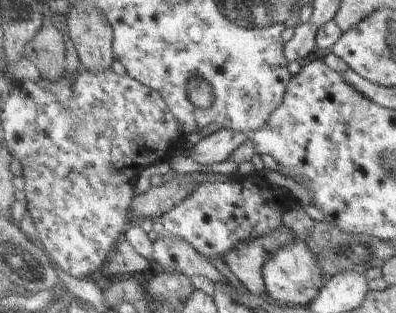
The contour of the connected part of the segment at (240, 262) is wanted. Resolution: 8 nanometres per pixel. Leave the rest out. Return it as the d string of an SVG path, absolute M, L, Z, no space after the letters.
M280 227L270 235L262 235L257 240L234 247L232 253L228 253L223 261L249 292L260 297L267 297L264 265L268 259L272 259L276 251L294 243L294 239L298 237L299 235L288 227Z

